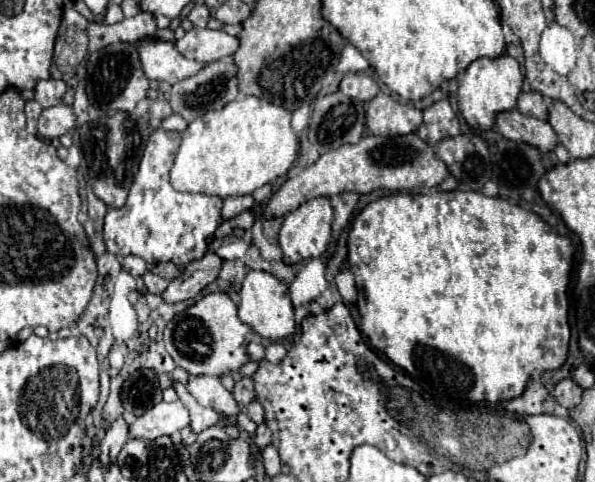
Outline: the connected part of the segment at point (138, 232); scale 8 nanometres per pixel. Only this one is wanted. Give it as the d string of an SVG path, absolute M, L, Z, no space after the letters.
M162 127L150 133L126 203L118 209L108 207L108 213L104 217L102 235L106 251L118 257L138 255L148 265L172 261L178 267L184 267L186 263L190 263L190 259L200 259L202 255L206 255L208 241L214 235L218 221L222 219L222 199L204 193L180 193L170 185L168 173L180 147L180 139L182 133L166 131Z

